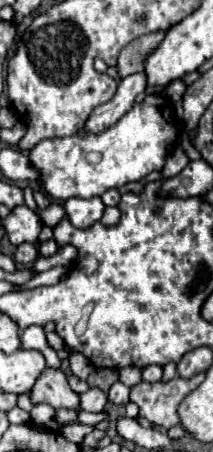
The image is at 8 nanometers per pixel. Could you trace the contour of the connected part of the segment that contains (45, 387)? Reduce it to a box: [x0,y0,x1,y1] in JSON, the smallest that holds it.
[30,369,80,411]

